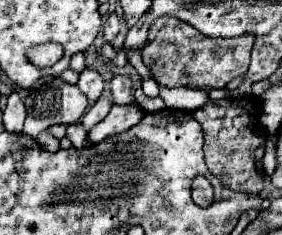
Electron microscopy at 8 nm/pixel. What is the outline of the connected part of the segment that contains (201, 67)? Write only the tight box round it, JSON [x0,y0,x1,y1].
[142,17,254,89]

